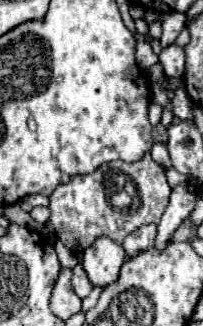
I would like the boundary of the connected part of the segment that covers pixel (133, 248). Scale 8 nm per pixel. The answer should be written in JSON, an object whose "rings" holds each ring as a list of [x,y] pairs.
{"rings":[[[155,224],[141,226],[141,228],[135,230],[133,234],[129,234],[129,236],[123,240],[123,248],[125,248],[127,256],[133,258],[133,256],[137,256],[139,252],[151,250],[151,248],[153,248],[155,234],[157,234],[157,226],[155,226]]]}

